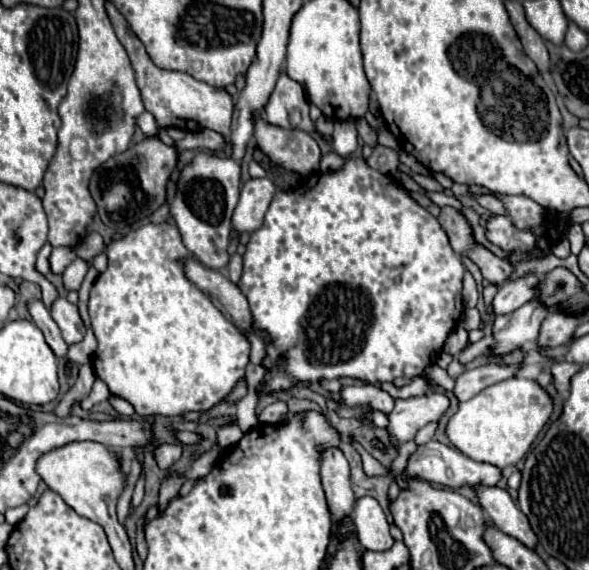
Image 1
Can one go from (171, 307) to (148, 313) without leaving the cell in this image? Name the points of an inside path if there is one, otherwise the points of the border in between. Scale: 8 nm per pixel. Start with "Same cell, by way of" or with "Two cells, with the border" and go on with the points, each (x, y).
Same cell, by way of (157, 307)

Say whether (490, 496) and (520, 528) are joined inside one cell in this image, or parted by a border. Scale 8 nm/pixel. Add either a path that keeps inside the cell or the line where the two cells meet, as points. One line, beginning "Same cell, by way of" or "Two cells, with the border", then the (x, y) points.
Same cell, by way of (504, 510)

